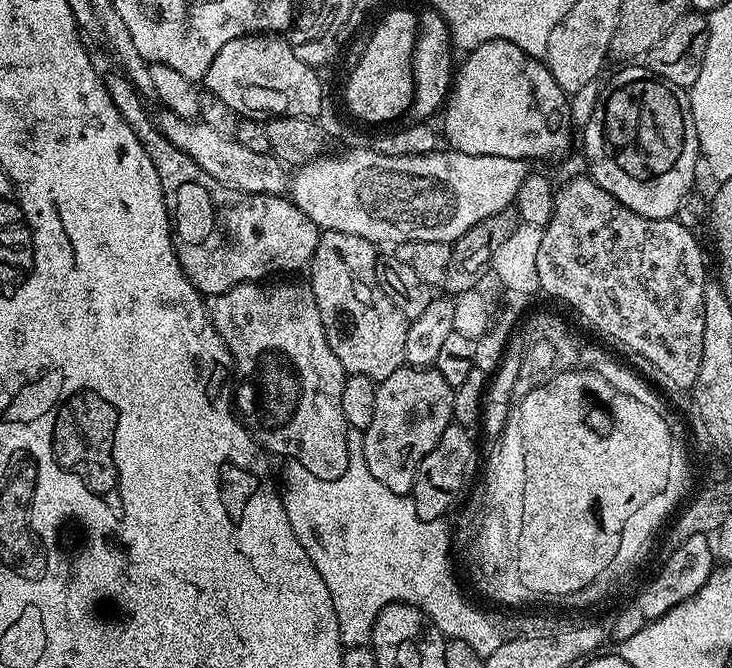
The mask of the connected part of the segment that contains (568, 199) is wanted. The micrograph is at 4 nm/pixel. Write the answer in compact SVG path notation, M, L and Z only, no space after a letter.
M529 174L522 182L522 186L518 186L514 207L523 223L544 229L542 246L538 246L540 292L543 295L553 296L554 299L561 300L564 304L569 304L585 325L595 329L601 337L604 335L609 336L612 340L617 340L622 347L629 348L634 355L641 356L648 364L653 364L674 387L691 390L698 378L698 366L702 366L702 326L704 325L704 286L706 283L704 252L700 249L699 242L696 241L697 233L693 229L679 224L675 218L655 220L646 218L642 214L634 214L634 210L622 206L622 202L618 202L618 198L614 198L614 194L606 194L606 190L602 190L602 186L598 186L587 174L581 174L581 176L574 177L573 180L566 181L557 192L552 189L552 184L546 177Z

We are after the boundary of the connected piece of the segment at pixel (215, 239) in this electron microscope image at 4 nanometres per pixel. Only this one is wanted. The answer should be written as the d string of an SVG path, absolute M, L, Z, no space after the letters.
M244 192L244 200L240 200L240 236L212 236L208 244L176 244L184 273L205 298L239 284L263 281L271 272L296 272L311 265L322 229L287 195L276 200L248 200L250 195Z

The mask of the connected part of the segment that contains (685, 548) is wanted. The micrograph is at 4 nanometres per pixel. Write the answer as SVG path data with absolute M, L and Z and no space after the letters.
M695 534L688 538L673 553L666 556L660 573L637 594L636 600L632 600L616 616L616 621L610 628L610 636L613 641L623 642L626 638L634 638L638 630L642 630L650 622L662 618L674 606L678 606L686 598L702 588L706 578L714 571L714 544L707 535Z

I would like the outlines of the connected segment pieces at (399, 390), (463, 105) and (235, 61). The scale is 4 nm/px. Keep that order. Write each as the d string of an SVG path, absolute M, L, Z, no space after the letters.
M405 366L390 374L390 378L379 381L374 398L374 418L370 426L363 429L364 457L366 466L370 466L370 474L374 474L374 478L378 478L378 482L382 482L386 490L394 490L394 494L399 496L408 496L422 458L426 458L426 454L434 450L438 438L442 438L442 430L446 430L446 426L453 423L453 410L454 390L446 382L446 378L436 372L435 367Z
M509 40L482 42L482 46L471 49L465 56L468 57L461 64L459 61L458 67L455 69L452 90L448 94L447 104L442 109L442 117L444 116L444 132L442 128L442 136L443 139L444 136L448 139L447 147L451 151L470 154L471 156L501 156L502 158L531 161L533 159L532 156L552 156L559 148L567 146L568 128L570 129L570 100L566 93L558 86L558 82L554 82L548 65L543 59L526 54L526 50L514 46L514 42Z
M253 34L226 42L214 62L210 62L210 70L206 70L202 81L205 89L232 107L239 105L238 88L241 88L246 99L256 100L257 106L268 114L316 118L326 99L316 77L319 76L317 69L302 62L295 47L288 45L284 38L280 34Z

